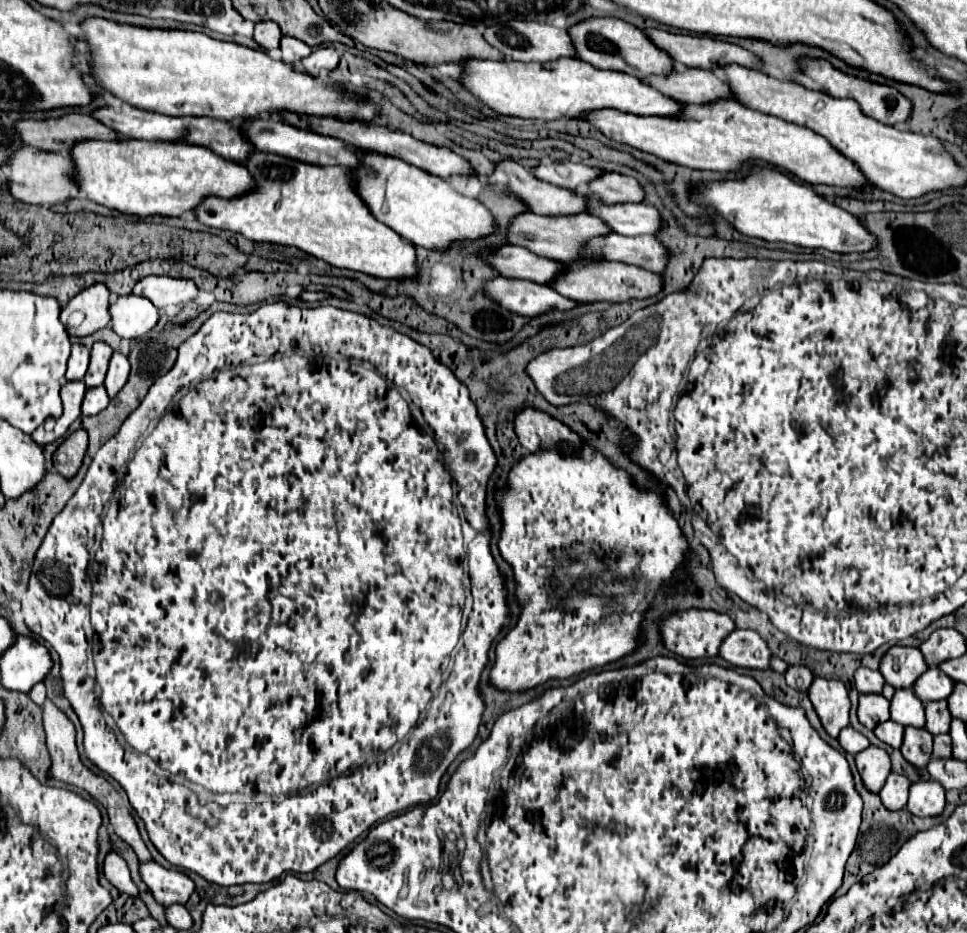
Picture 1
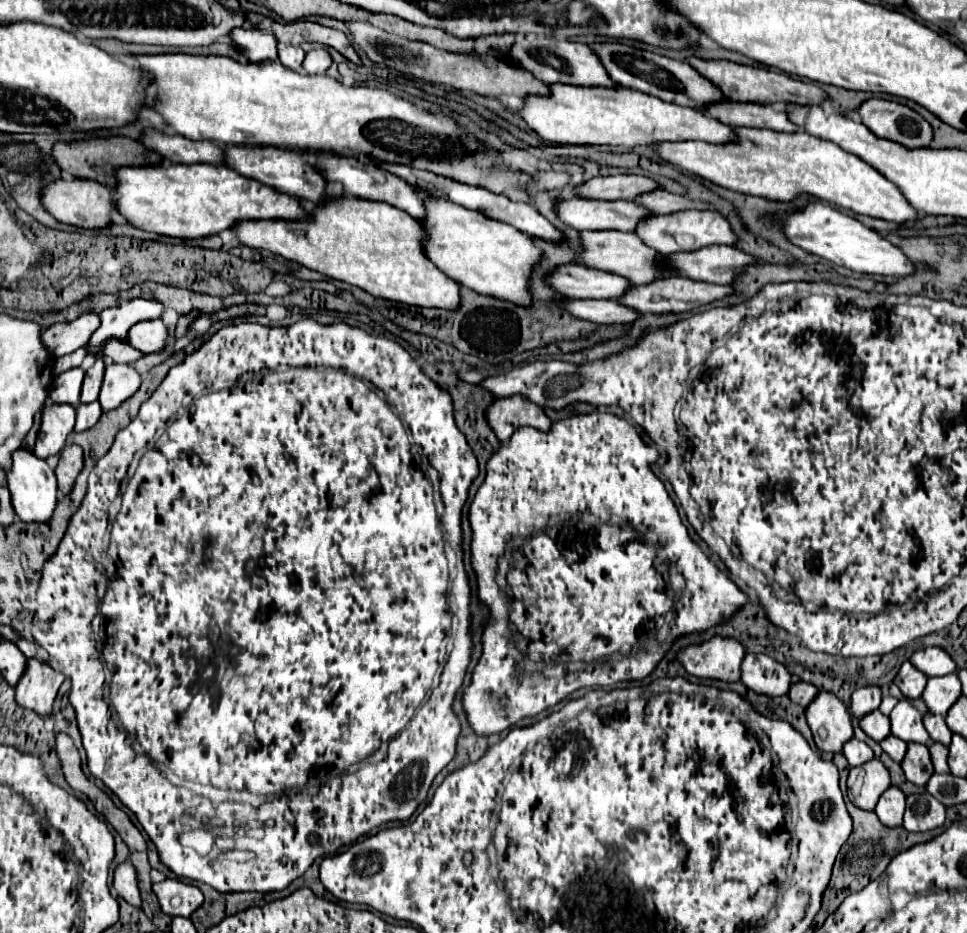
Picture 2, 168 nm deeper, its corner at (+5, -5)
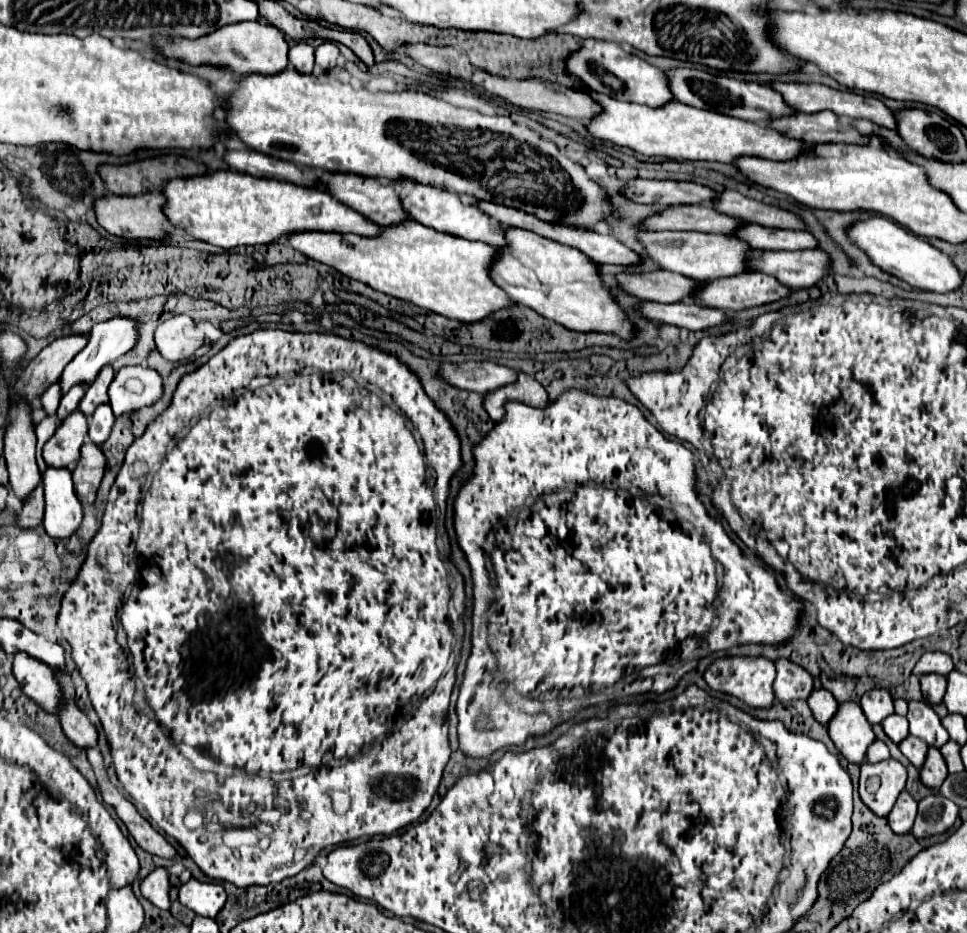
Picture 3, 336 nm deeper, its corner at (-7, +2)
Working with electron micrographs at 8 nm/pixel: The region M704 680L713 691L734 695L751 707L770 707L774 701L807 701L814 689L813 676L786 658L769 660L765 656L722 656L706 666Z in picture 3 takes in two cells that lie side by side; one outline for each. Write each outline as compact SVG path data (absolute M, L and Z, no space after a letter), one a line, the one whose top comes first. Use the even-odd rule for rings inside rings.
M722 656L706 666L704 680L713 691L734 695L751 707L770 707L775 701L773 683L776 670L773 660L765 656Z
M779 657L774 661L776 677L773 683L775 701L807 701L814 689L813 676L802 666Z

